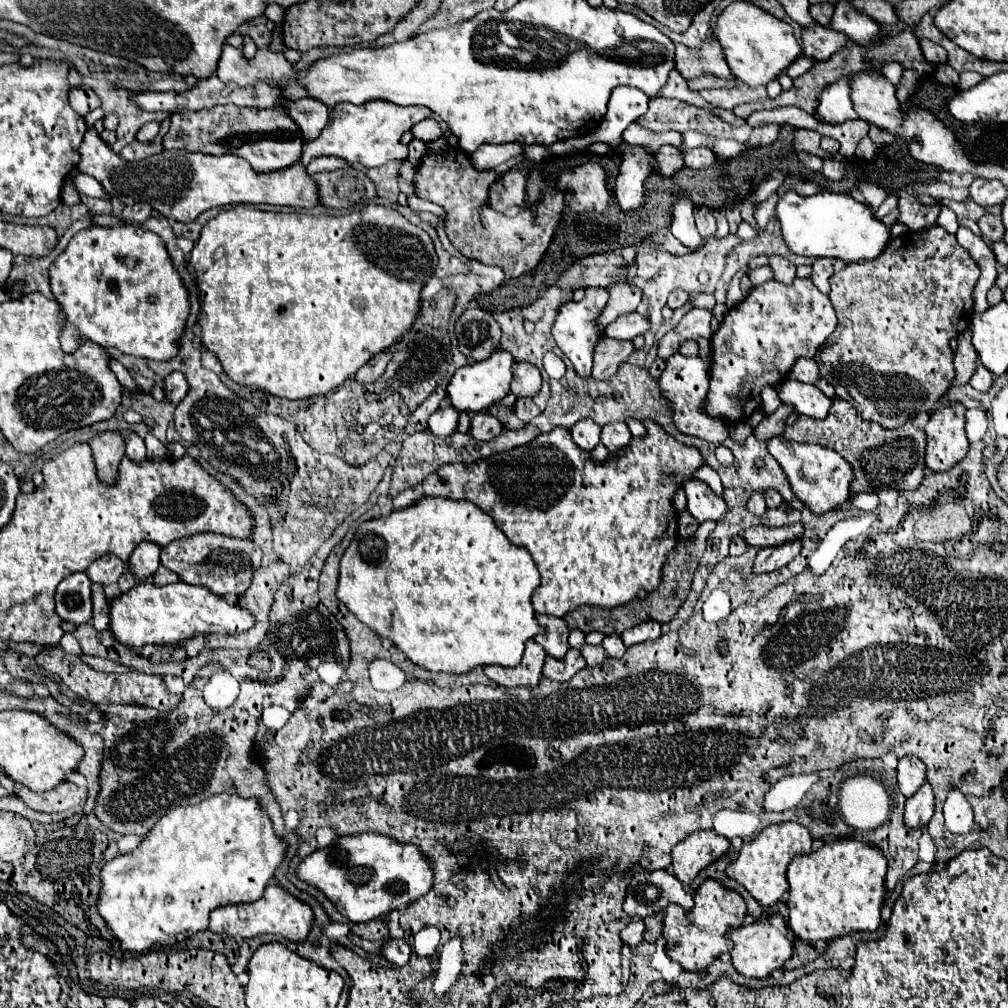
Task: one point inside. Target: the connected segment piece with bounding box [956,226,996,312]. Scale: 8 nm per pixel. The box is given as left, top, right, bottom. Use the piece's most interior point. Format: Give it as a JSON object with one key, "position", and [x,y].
{"position":[977,248]}

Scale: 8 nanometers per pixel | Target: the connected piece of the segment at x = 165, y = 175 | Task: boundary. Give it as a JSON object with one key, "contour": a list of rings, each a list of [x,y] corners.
{"contour":[[[88,128],[80,146],[80,156],[82,160],[78,162],[78,170],[94,176],[110,196],[124,204],[150,200],[154,210],[178,222],[192,222],[204,210],[228,204],[278,204],[312,208],[320,202],[316,182],[298,162],[266,174],[254,172],[244,158],[234,154],[208,156],[200,152],[162,150],[140,162],[126,162],[108,144],[104,144],[104,140],[100,140],[94,128]]]}

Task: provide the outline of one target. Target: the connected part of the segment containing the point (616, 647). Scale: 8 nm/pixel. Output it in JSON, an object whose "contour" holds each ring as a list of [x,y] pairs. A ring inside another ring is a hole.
{"contour":[[[606,636],[602,646],[606,650],[606,656],[610,656],[610,658],[622,658],[626,652],[626,646],[620,636]]]}

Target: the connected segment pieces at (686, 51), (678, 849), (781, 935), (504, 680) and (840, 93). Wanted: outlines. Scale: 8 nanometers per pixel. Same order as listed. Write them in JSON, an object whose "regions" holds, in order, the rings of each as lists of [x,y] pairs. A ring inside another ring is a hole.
{"regions":[[[[710,38],[700,48],[688,48],[676,44],[676,70],[686,78],[698,78],[702,74],[714,74],[718,78],[730,78],[730,68],[724,60],[724,52],[716,38]]],[[[714,830],[692,832],[672,850],[672,874],[676,874],[682,884],[690,884],[698,872],[702,872],[714,860],[722,858],[728,848],[730,842]]],[[[772,914],[764,922],[758,920],[758,922],[734,928],[728,932],[728,938],[734,942],[734,948],[730,950],[732,964],[746,978],[768,978],[772,970],[782,968],[784,962],[792,956],[792,942],[788,938],[788,930],[780,914]]],[[[528,640],[524,658],[514,668],[504,666],[488,666],[484,668],[486,676],[500,686],[536,686],[542,676],[542,666],[546,660],[546,652],[534,640]]],[[[842,76],[838,82],[830,84],[822,96],[820,104],[816,108],[816,120],[822,124],[842,124],[846,120],[856,120],[856,112],[852,108],[850,100],[850,78]]]]}

